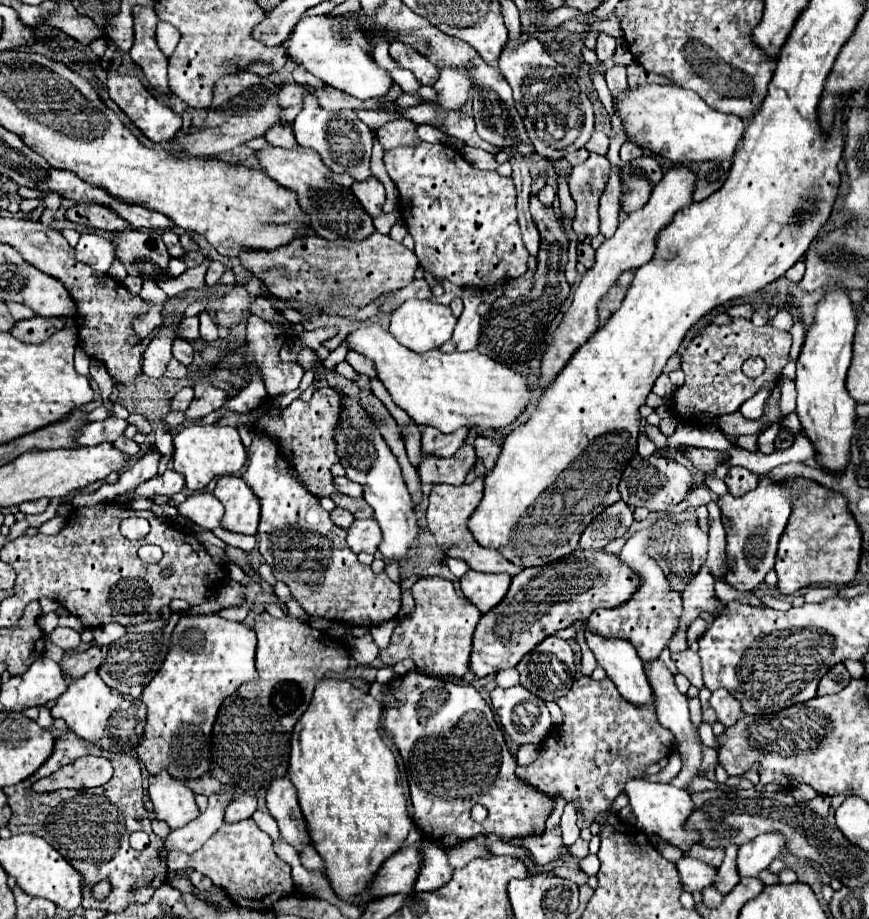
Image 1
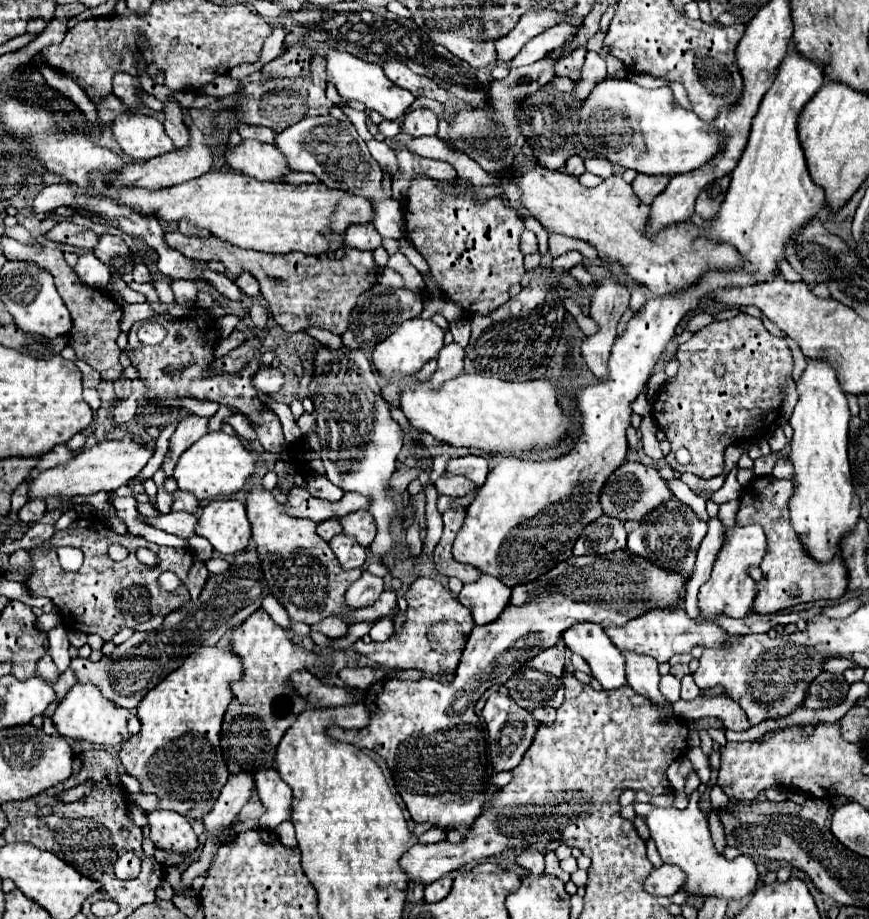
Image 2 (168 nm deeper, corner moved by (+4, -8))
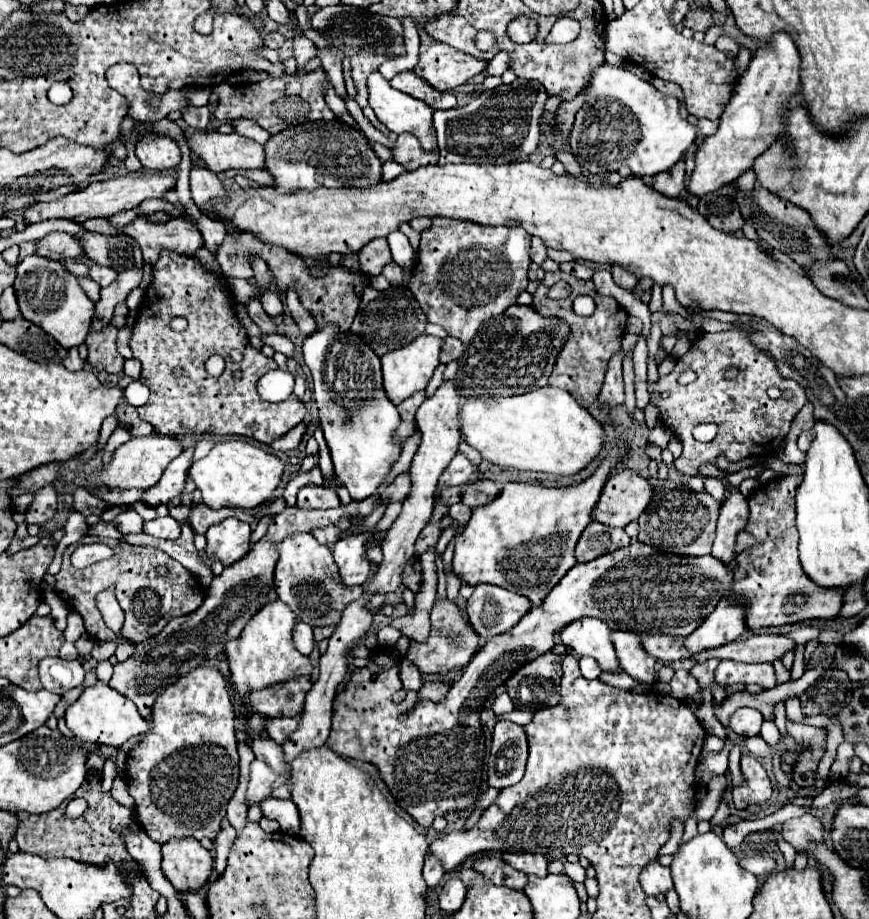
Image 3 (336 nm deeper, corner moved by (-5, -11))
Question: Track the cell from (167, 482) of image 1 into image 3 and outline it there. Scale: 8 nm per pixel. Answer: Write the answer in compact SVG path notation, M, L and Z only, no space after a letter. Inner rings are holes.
M195 504L191 506L191 512L189 512L189 522L191 522L191 528L195 534L205 534L207 528L215 522L221 522L229 516L235 516L243 522L253 522L253 516L249 514L249 510L239 510L239 508L219 508L219 510L213 510L205 504Z

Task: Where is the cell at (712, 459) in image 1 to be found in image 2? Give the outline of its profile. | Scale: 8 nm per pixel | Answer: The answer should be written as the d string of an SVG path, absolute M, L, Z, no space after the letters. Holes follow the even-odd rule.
M740 313L694 333L690 341L678 347L678 361L680 369L674 379L660 387L652 415L672 445L666 457L668 465L678 473L712 479L724 473L724 449L728 445L766 437L780 419L782 391L794 369L792 351L784 339L770 335L760 319ZM718 363L726 367L724 377L714 375ZM680 448L689 451L690 465L680 465L674 459Z

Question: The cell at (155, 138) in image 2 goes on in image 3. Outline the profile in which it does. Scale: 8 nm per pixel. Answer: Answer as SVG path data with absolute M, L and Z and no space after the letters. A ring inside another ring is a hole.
M145 134L137 144L137 158L147 170L171 170L179 164L179 146L163 134Z

